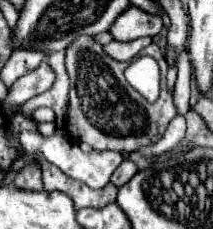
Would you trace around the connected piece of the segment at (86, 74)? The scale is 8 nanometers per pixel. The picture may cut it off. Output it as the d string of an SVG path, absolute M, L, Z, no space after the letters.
M90 34L78 36L66 48L66 70L70 76L70 110L68 110L68 132L74 140L90 144L94 150L118 150L134 152L142 146L152 146L162 138L172 118L178 116L174 104L174 92L168 90L166 70L168 62L158 44L146 46L146 54L152 56L162 70L162 94L158 102L148 104L124 78L128 62L110 58L102 44Z

